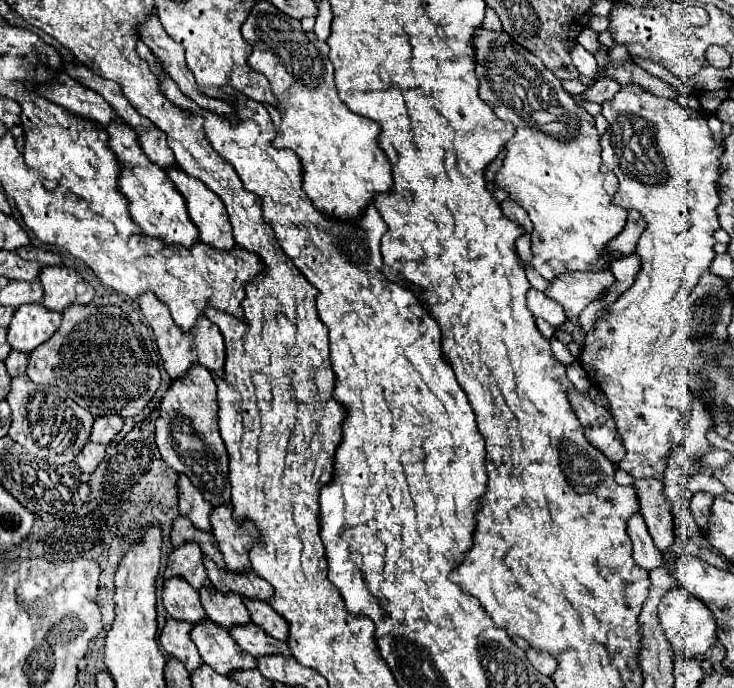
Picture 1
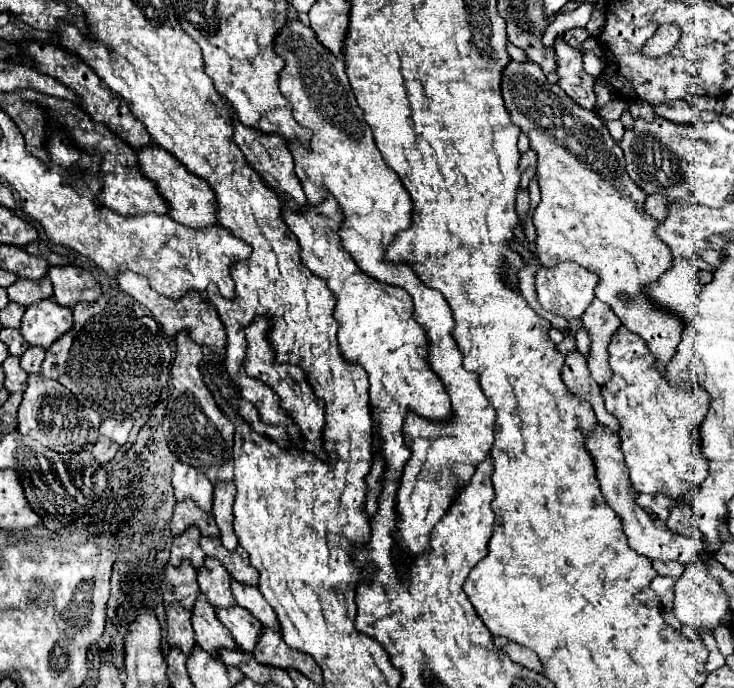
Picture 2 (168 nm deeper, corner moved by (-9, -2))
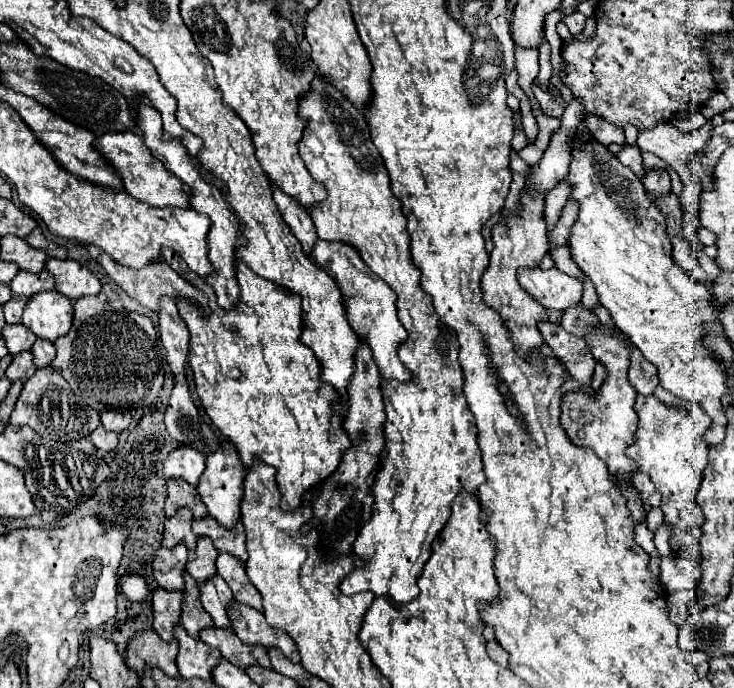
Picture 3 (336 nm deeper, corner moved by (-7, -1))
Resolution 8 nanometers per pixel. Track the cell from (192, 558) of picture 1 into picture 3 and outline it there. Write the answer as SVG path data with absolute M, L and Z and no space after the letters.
M180 509L174 519L166 519L164 527L164 547L176 547L178 543L184 543L188 549L196 547L196 535L190 529L192 525L192 513L188 509Z

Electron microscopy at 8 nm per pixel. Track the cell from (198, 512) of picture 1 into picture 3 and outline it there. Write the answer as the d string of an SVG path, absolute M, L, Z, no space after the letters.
M178 447L174 449L166 463L164 463L164 475L166 479L186 479L190 485L198 485L200 475L204 473L204 455L200 455L196 449L192 447Z

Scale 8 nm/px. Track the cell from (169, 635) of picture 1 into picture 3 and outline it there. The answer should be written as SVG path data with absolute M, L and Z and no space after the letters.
M156 589L152 593L152 609L154 609L154 631L164 641L174 641L174 627L180 623L182 613L182 593Z

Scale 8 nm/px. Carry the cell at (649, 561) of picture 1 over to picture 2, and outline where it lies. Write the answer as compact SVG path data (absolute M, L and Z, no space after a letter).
M652 562L652 566L656 568L656 572L660 576L670 576L674 580L678 580L682 576L684 568L686 568L684 564L679 564L678 562Z

